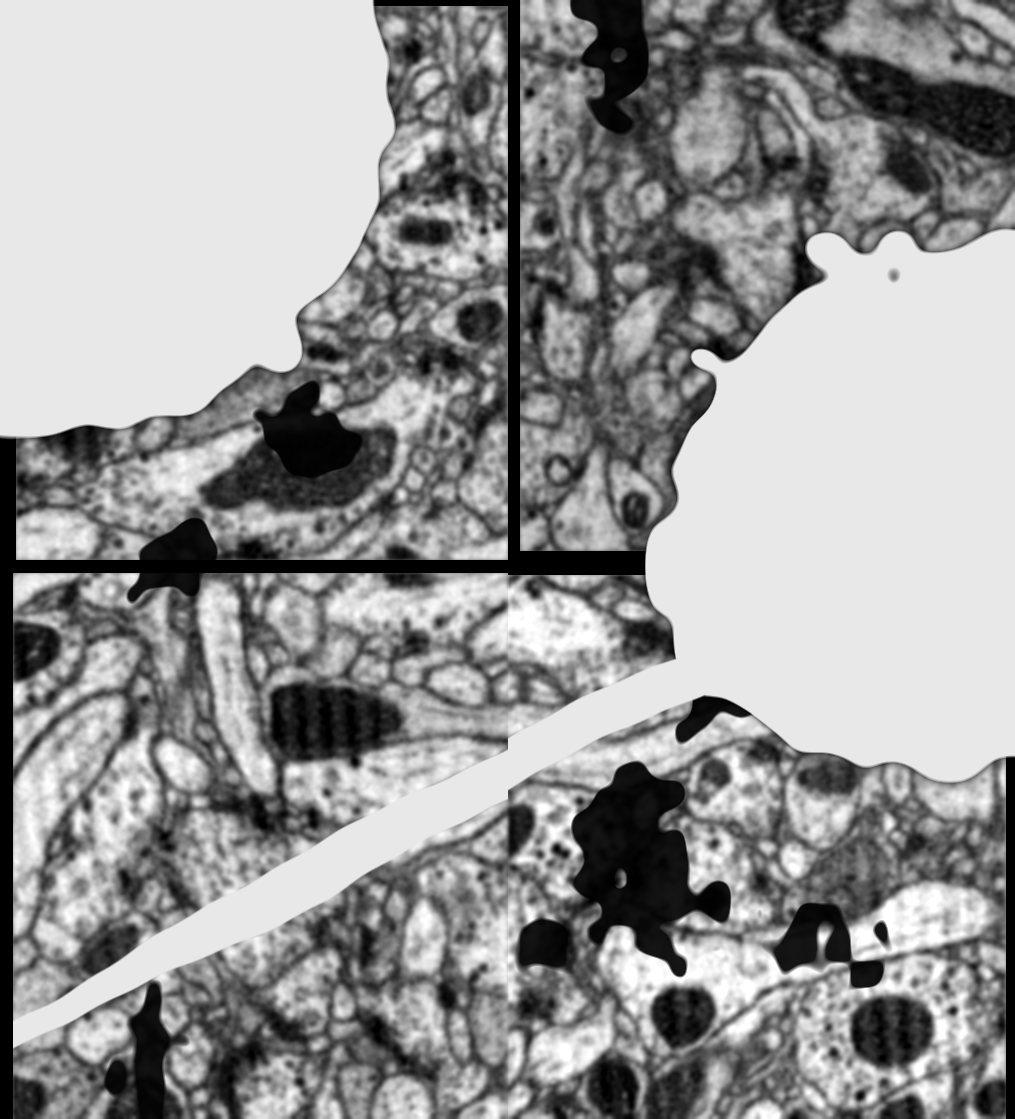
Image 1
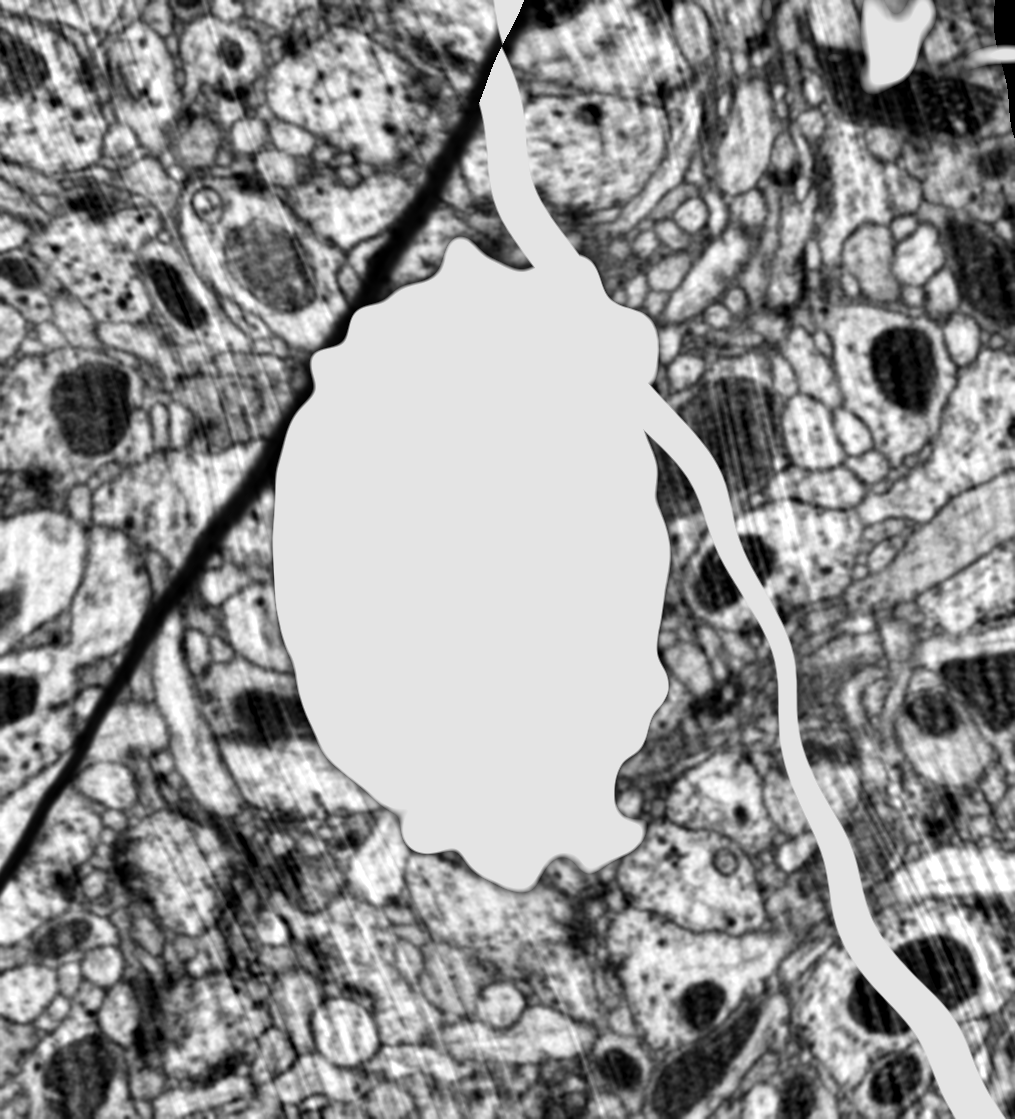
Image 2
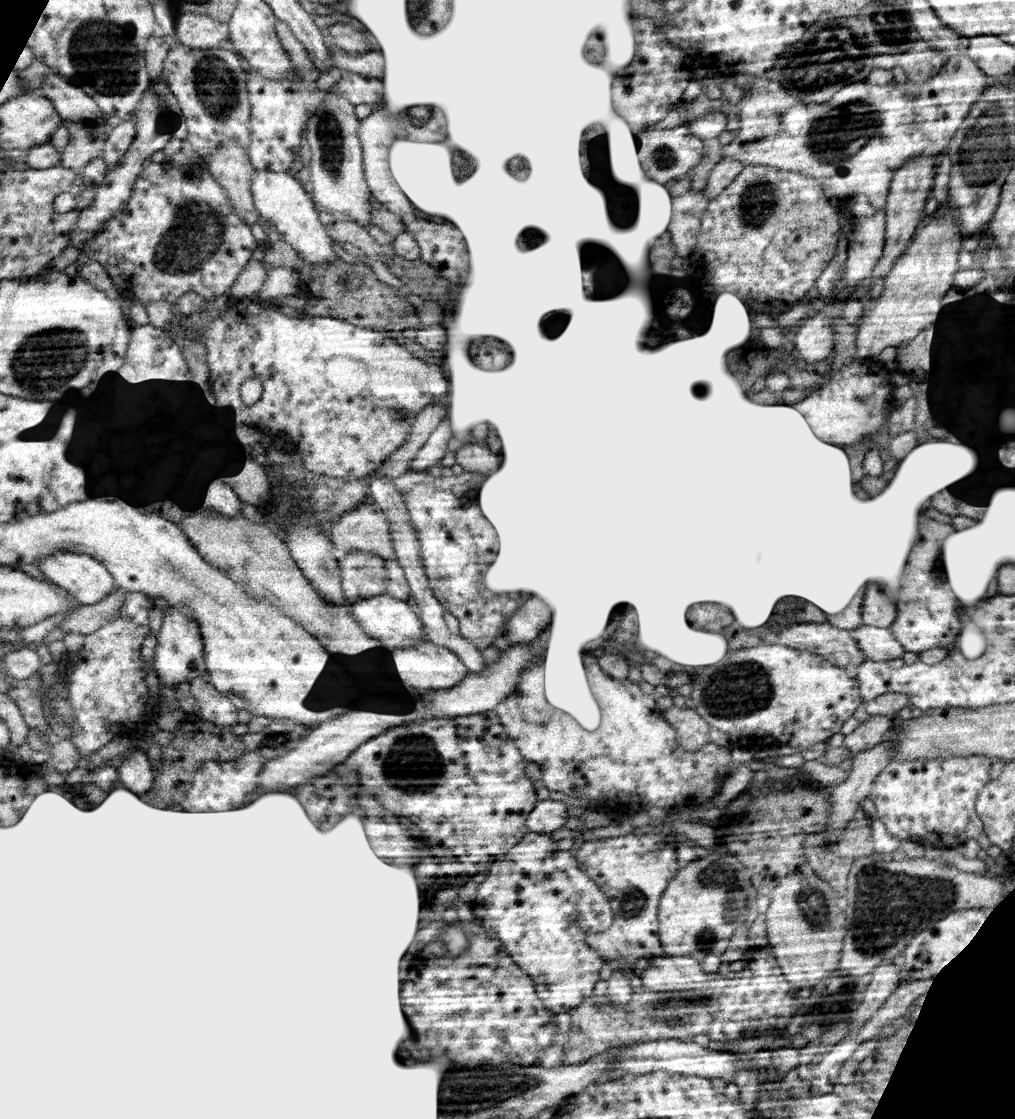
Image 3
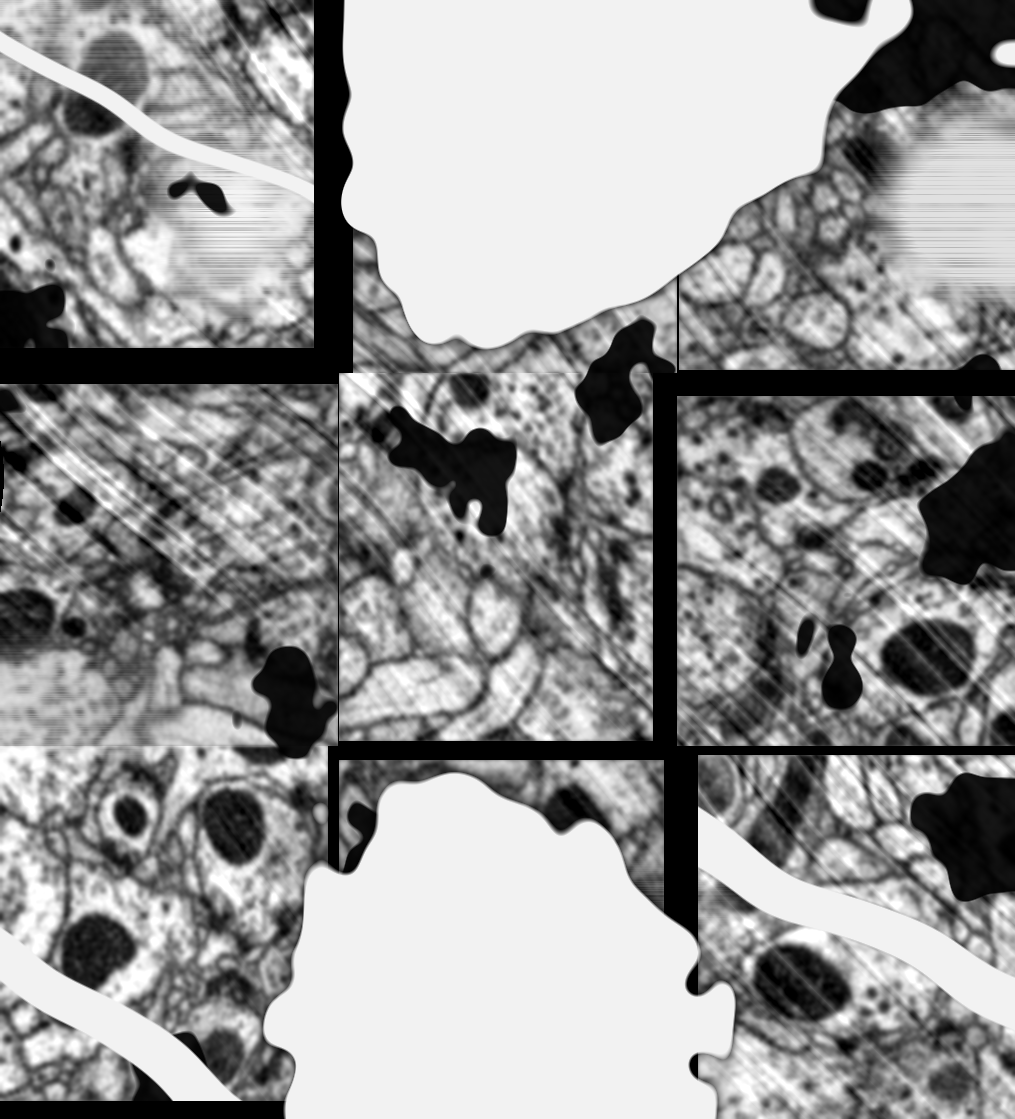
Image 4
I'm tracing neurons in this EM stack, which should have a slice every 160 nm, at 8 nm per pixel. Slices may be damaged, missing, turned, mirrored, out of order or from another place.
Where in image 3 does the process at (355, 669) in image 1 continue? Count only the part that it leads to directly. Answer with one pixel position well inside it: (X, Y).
(364, 577)

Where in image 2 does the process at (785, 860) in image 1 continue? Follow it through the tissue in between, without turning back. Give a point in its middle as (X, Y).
(793, 855)

